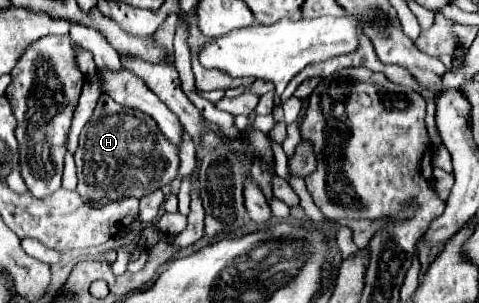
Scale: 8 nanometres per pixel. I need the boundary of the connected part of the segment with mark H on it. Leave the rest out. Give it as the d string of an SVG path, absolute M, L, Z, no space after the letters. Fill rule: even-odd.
M102 94L98 106L82 128L78 150L74 154L78 168L76 192L84 202L112 202L126 196L142 198L168 186L178 176L178 146L158 130L152 118L142 118L142 112L118 106L116 100Z

